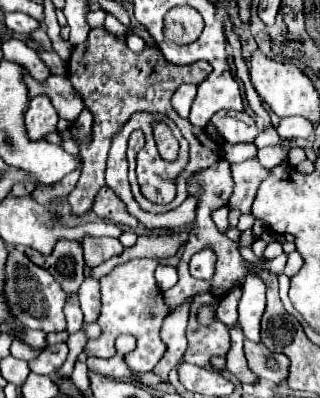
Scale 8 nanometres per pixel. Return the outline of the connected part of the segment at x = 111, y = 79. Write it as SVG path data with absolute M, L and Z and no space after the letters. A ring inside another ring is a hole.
M104 27L91 29L88 40L84 44L74 46L70 62L68 62L68 78L74 86L74 90L80 94L80 98L86 102L88 110L94 114L90 142L80 144L82 176L80 176L76 188L68 196L68 202L74 210L74 214L80 216L90 210L96 190L104 184L106 150L110 150L110 138L114 136L114 130L118 130L118 126L122 126L122 122L126 122L126 118L130 118L130 114L140 112L140 110L166 114L168 118L172 118L176 122L182 136L190 142L190 162L188 162L186 170L180 174L178 194L168 206L174 208L174 206L182 204L182 198L184 198L182 186L188 184L188 178L194 172L204 170L220 160L220 146L214 140L210 140L210 136L206 134L204 128L190 126L188 120L180 118L174 112L174 108L170 106L170 98L180 84L184 84L184 82L200 84L210 74L210 70L212 70L212 66L208 62L196 62L190 66L174 66L174 64L166 62L166 58L162 56L162 52L158 48L152 48L152 46L146 46L144 52L136 54L126 46L124 38L114 36Z

